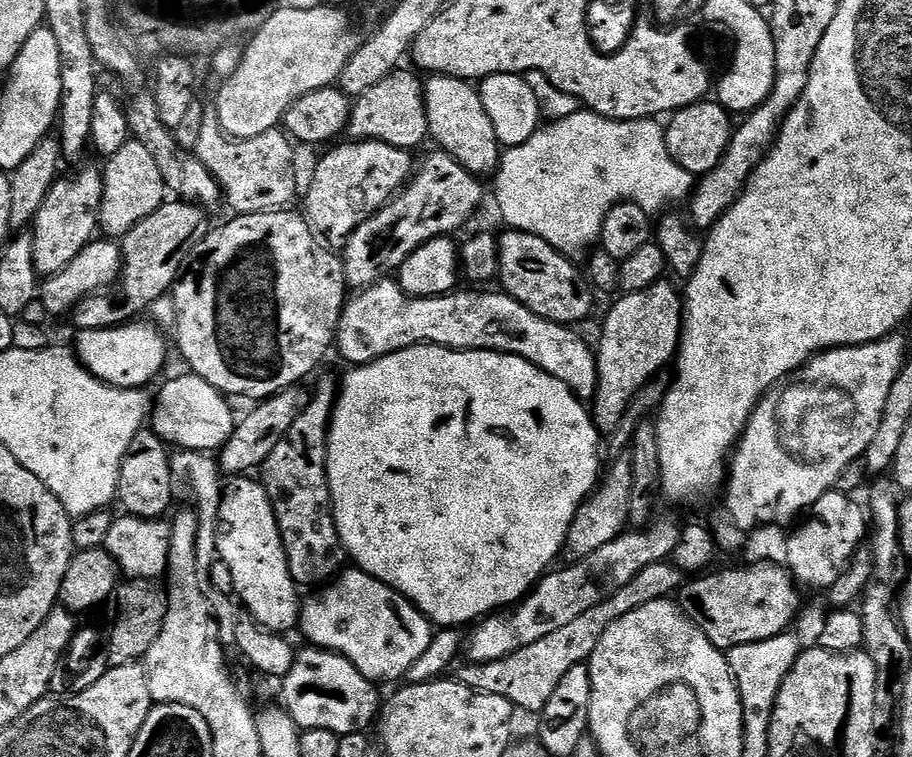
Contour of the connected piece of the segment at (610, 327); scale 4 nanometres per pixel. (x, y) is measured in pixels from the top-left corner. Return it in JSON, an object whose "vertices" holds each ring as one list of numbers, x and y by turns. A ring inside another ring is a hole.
{"vertices":[[659,282,637,292,625,292,620,298,609,310,600,328,600,345,594,348,596,393,590,401,590,415,601,434,615,433,635,395,673,363,682,323,682,296,672,284]]}

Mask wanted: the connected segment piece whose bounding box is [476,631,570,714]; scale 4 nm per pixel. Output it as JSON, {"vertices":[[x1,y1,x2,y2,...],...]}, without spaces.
{"vertices":[[567,631,546,634,545,638,532,642,530,646,523,647,522,650,515,651,506,658,479,665,476,670,477,691,498,694,499,697,511,702,519,711,522,709,533,714,541,713,569,668,568,635]]}

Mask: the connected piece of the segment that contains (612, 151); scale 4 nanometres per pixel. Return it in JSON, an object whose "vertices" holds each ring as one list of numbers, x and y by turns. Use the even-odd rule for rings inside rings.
{"vertices":[[582,108,580,112,574,112,568,116,564,116,552,124,543,125,538,128,534,135,520,143,516,147,507,148,501,153,500,164,494,174,494,200,496,208,506,226,526,226,526,230,530,234,534,234,536,238,543,240,551,240,563,244,562,242,592,242,595,243,601,234,604,220,608,212,617,204,634,204,638,208,642,208,649,216,661,213,668,204,678,200,685,201,694,190,696,178,691,172,673,159,665,144,665,127,659,124,655,119,651,120,610,120,596,112]]}

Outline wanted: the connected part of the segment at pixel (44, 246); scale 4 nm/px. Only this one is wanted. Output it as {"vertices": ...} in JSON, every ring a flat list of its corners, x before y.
{"vertices":[[84,168,73,176,61,175,45,195,40,209,30,220,32,232,32,265,36,275,47,278,63,268,92,243,97,231,96,211,100,208,100,194,104,189,102,172,97,168]]}

